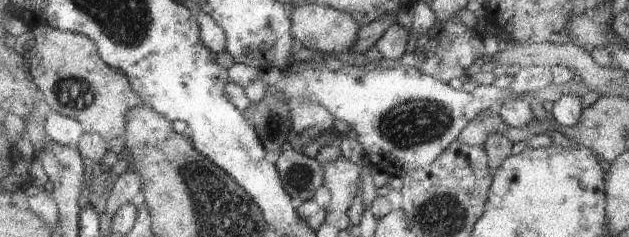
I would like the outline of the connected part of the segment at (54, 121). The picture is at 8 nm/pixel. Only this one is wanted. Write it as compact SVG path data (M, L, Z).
M47 109L45 132L57 143L76 148L85 130L83 124L80 124L75 118Z

